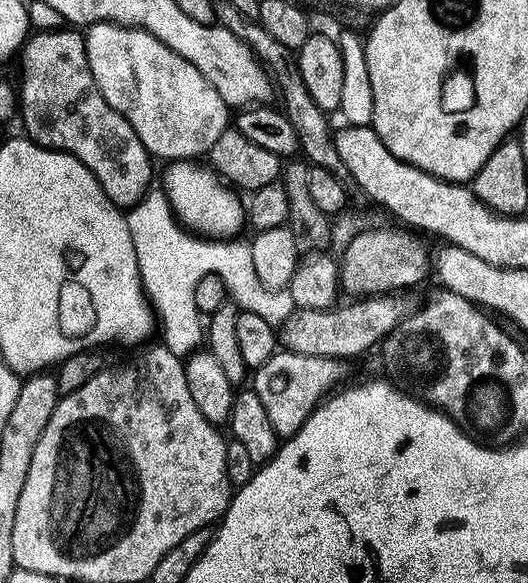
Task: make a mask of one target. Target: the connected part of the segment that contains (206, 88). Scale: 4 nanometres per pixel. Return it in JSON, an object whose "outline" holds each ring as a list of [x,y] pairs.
{"outline":[[[93,24],[87,29],[86,39],[88,42],[88,57],[90,58],[90,70],[94,70],[94,78],[98,82],[98,86],[102,90],[102,94],[106,98],[106,102],[110,102],[110,106],[114,106],[114,110],[118,110],[118,114],[122,114],[122,118],[126,118],[126,122],[130,122],[130,126],[134,126],[134,130],[138,134],[138,138],[142,138],[142,142],[146,146],[146,150],[157,161],[168,160],[167,162],[196,162],[201,158],[207,157],[212,151],[214,142],[218,142],[218,138],[222,138],[224,132],[230,128],[230,109],[227,102],[218,94],[218,90],[214,90],[214,86],[210,86],[210,82],[206,82],[206,78],[196,69],[193,64],[186,62],[186,58],[182,58],[178,54],[174,54],[174,50],[170,50],[158,38],[154,38],[148,32],[141,32],[139,28],[121,28],[119,24]]]}

